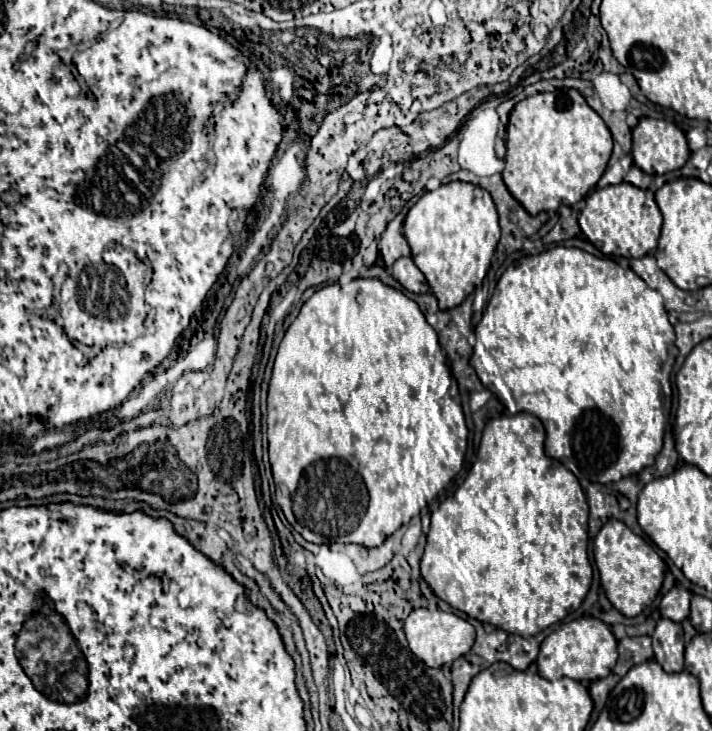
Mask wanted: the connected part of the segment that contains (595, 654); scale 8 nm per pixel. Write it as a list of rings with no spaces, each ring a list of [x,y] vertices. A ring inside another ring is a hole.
[[[577,618],[561,624],[555,632],[551,632],[539,650],[537,668],[539,674],[547,680],[555,678],[573,678],[579,682],[591,682],[597,678],[605,678],[617,662],[617,640],[607,626],[599,618]]]

